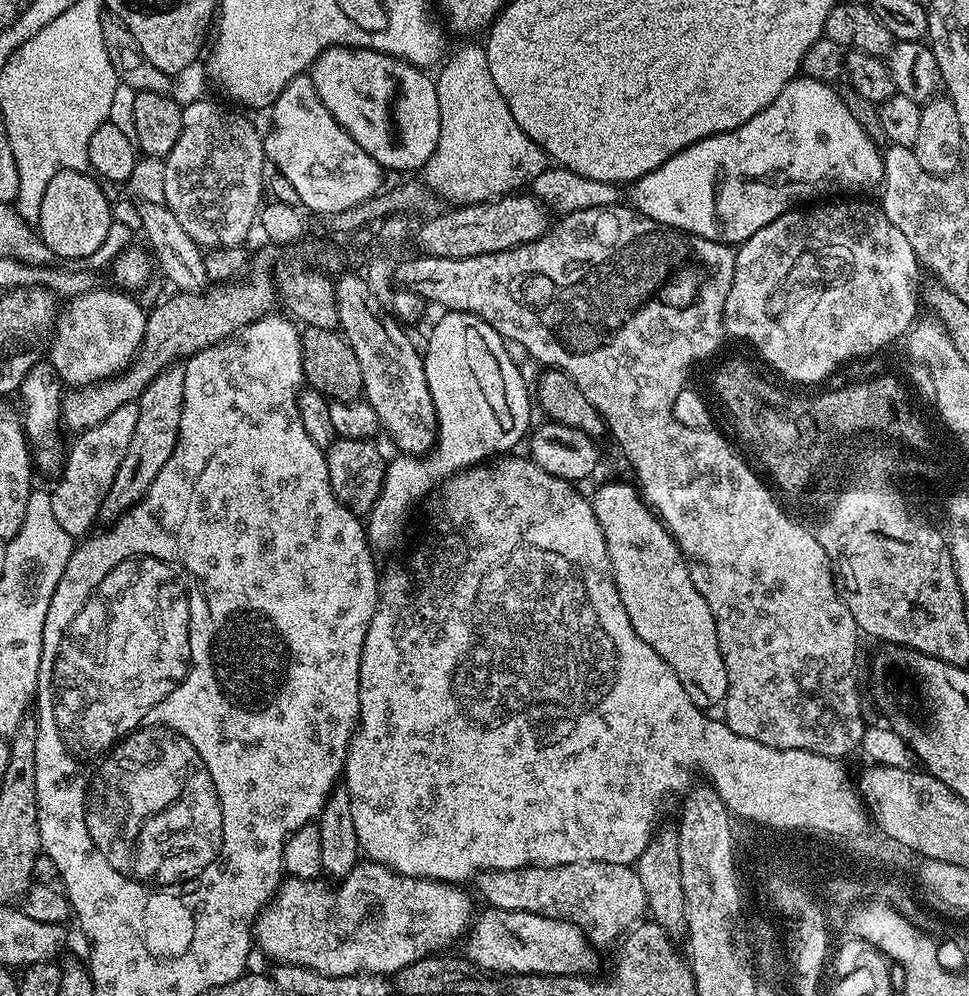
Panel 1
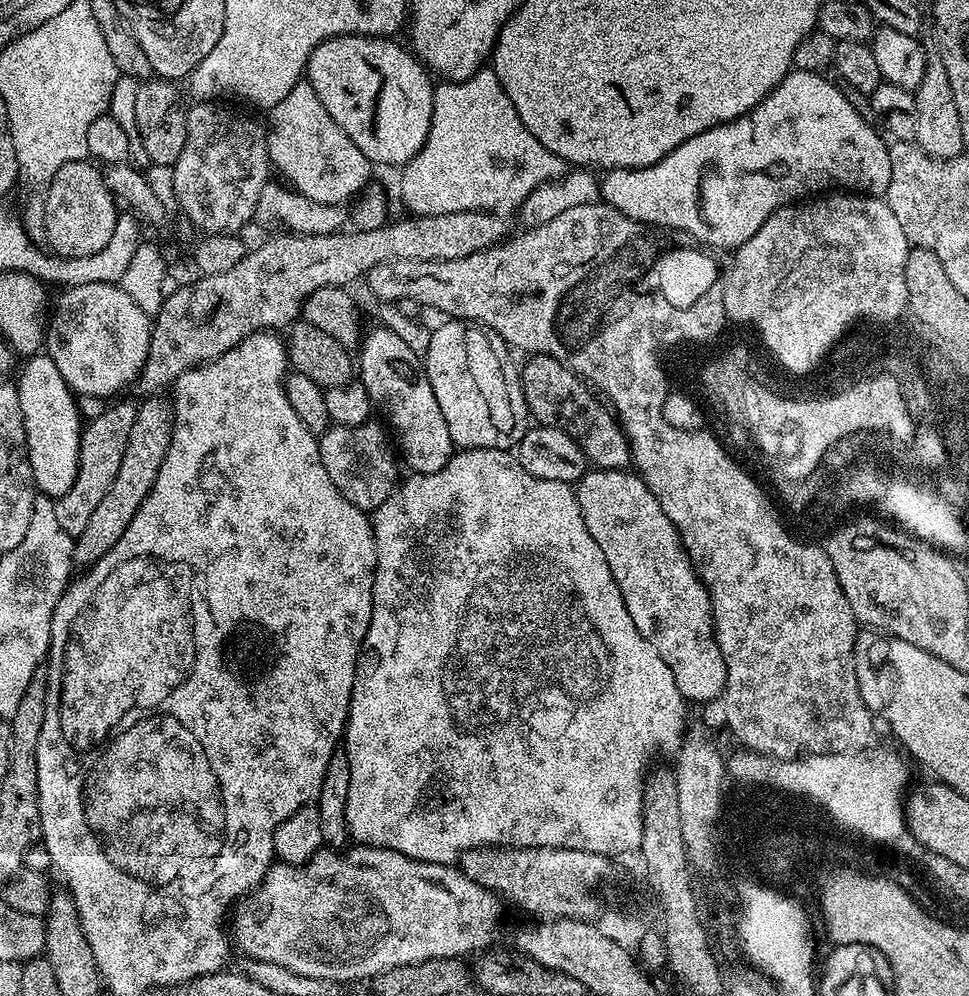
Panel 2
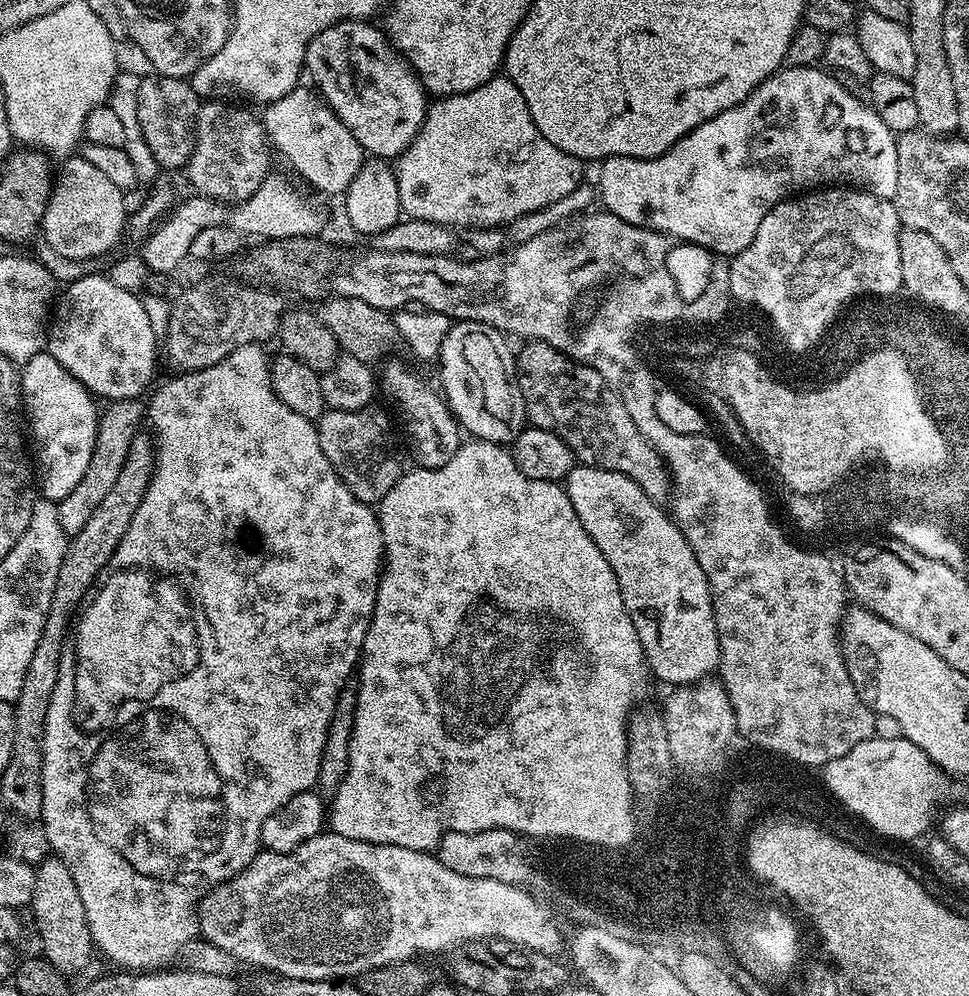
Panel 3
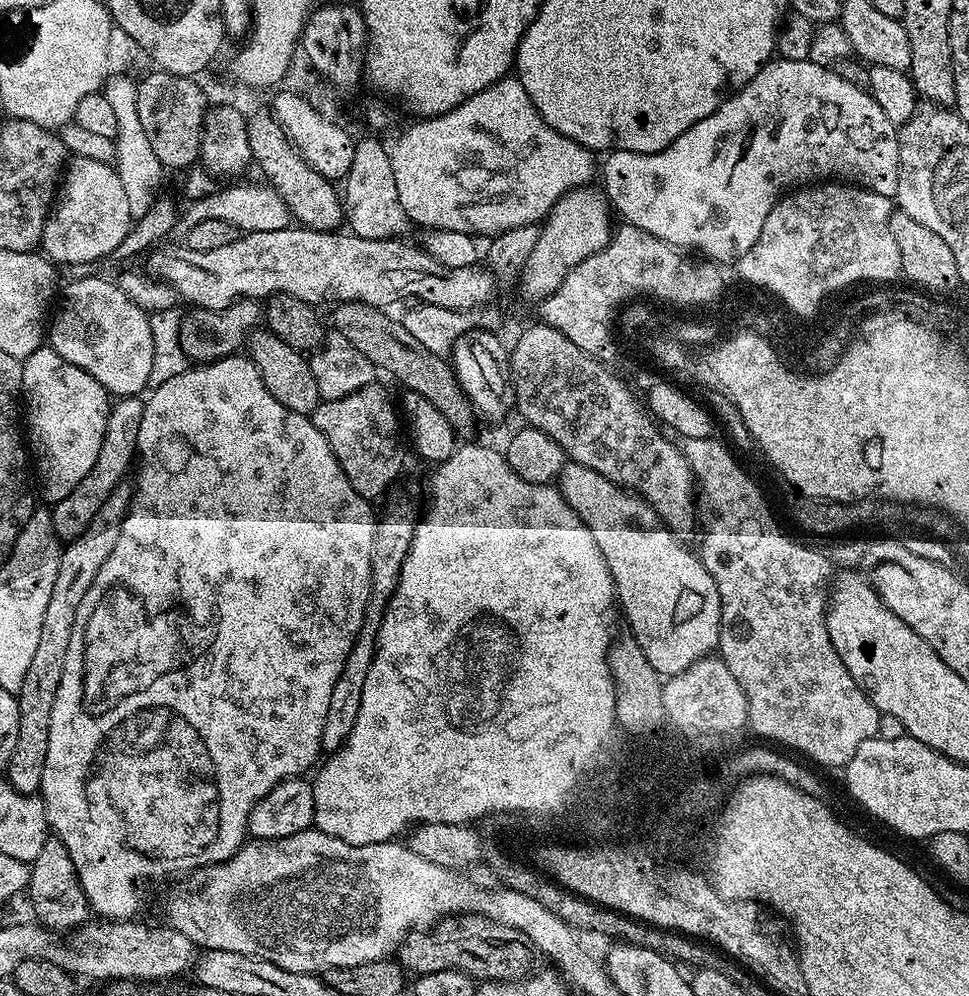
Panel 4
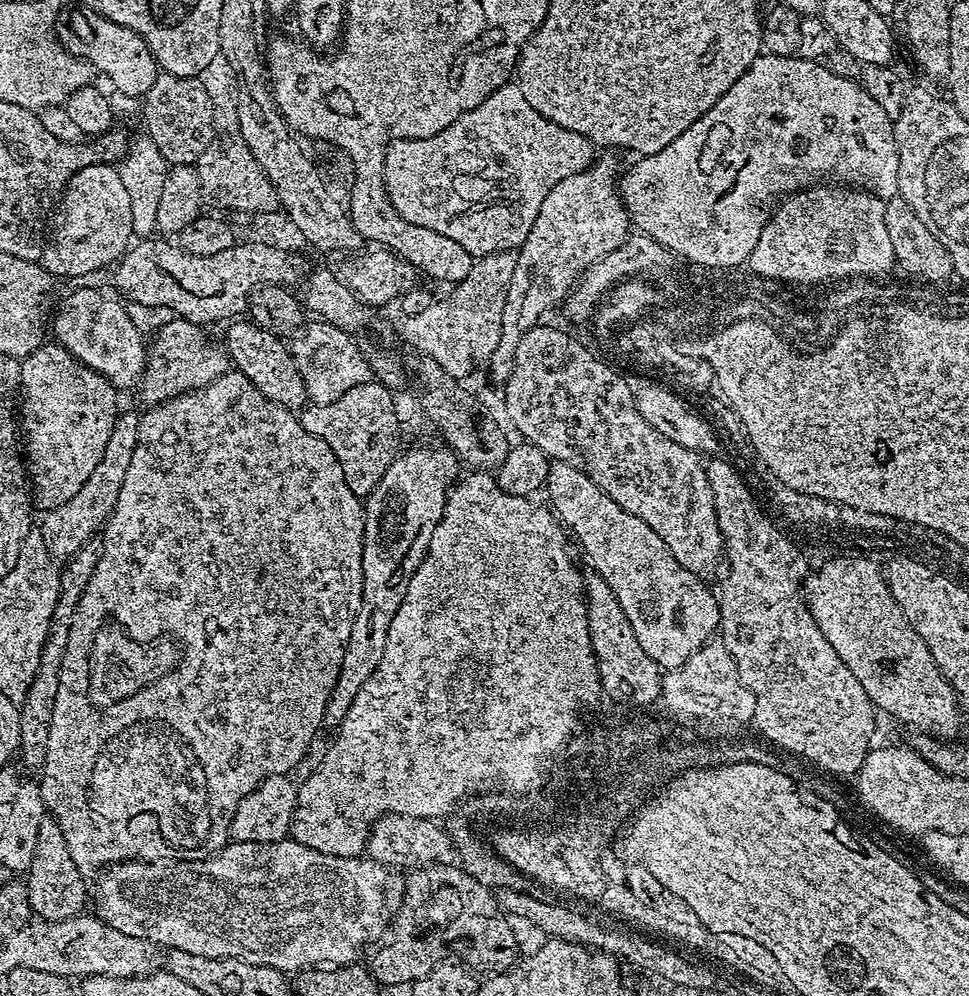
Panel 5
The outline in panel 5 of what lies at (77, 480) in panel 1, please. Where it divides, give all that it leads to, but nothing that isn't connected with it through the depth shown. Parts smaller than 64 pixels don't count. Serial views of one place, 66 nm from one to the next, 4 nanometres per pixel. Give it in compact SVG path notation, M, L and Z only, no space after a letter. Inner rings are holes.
M121 411L114 422L114 430L110 430L110 442L106 442L106 450L102 462L94 466L94 474L86 478L86 483L70 502L62 502L62 506L54 506L39 517L38 531L42 534L46 546L57 558L71 558L82 548L87 540L93 539L108 522L108 515L118 502L118 490L122 490L122 481L126 478L126 469L130 467L130 458L134 458L134 446L138 442L138 426L141 413Z

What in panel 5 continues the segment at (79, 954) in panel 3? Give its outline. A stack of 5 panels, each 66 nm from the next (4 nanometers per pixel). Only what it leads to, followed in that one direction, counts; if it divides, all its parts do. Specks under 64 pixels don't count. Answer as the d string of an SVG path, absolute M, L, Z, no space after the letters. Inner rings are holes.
M46 818L38 826L38 842L34 842L34 858L26 870L28 899L33 904L37 917L46 920L62 920L77 916L85 911L84 899L89 899L90 888L80 877L81 865L74 858L66 840L60 820Z

